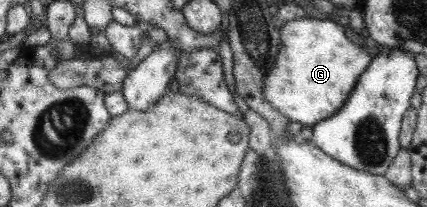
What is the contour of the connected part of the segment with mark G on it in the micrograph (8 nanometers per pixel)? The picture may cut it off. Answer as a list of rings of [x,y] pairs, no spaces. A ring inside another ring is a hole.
[[[294,19],[280,28],[279,34],[276,60],[262,80],[263,100],[289,122],[297,122],[301,127],[332,117],[348,100],[359,74],[373,57],[364,45],[330,19]]]

